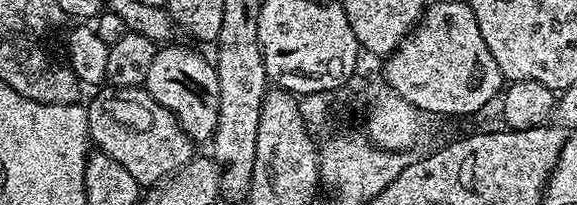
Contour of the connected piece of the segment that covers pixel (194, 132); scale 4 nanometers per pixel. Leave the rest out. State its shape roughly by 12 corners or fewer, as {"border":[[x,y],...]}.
{"border":[[164,45],[142,84],[194,141],[218,125],[215,62]]}

